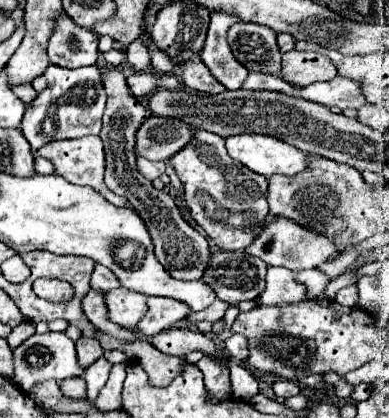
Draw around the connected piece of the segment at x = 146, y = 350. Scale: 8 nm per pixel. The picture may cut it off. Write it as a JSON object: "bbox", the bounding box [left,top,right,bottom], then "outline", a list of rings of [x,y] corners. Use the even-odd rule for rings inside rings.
{"bbox":[100,333,186,387],"outline":[[[100,333],[100,345],[102,345],[102,349],[122,349],[132,363],[140,363],[146,369],[148,379],[154,387],[170,385],[170,381],[174,381],[174,377],[178,377],[178,373],[182,373],[184,363],[186,363],[186,359],[182,359],[182,357],[160,353],[146,339],[134,341],[134,343],[124,343],[124,341],[118,341],[114,337]]]}

